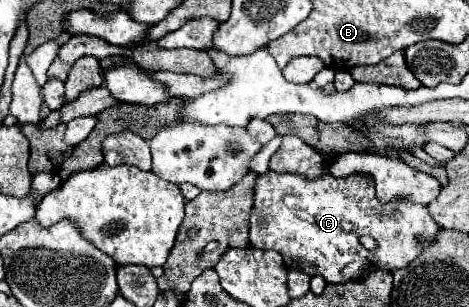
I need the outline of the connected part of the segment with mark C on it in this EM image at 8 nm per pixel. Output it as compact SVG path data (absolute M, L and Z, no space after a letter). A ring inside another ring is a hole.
M268 171L258 177L254 191L256 221L250 227L250 245L256 249L274 249L282 255L288 269L298 269L306 275L320 275L326 283L358 281L376 269L402 269L424 251L426 243L418 241L418 237L434 241L440 231L426 205L414 203L412 199L394 199L390 203L378 201L374 179L370 175L348 175L344 179L336 179L330 173L324 173L318 179L308 179L298 173ZM364 235L370 235L376 241L376 249L370 251L360 243Z

